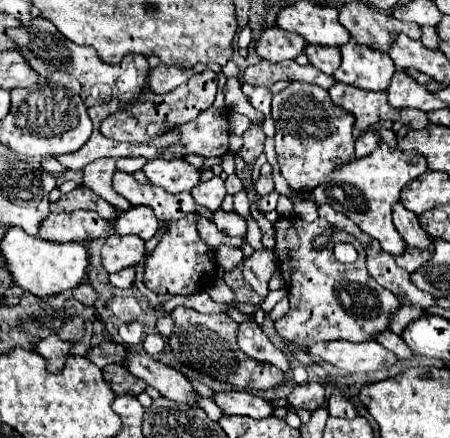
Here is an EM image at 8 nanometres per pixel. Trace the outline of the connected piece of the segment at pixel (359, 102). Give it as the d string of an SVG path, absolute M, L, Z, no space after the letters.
M336 83L330 91L332 103L346 109L356 117L356 129L368 131L370 125L378 123L380 119L388 121L400 121L404 125L412 125L414 129L424 129L428 125L428 117L422 111L416 109L394 109L386 101L384 91L364 91L358 87L350 87L344 83Z

